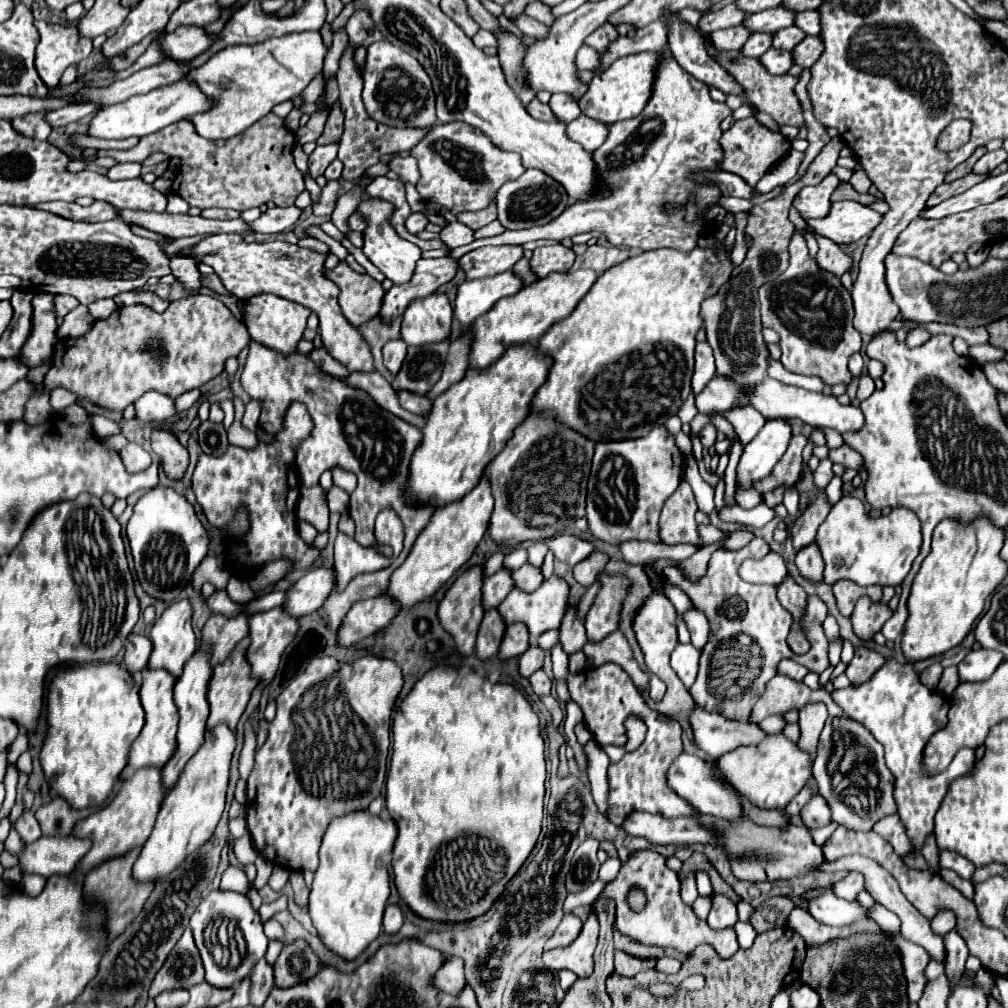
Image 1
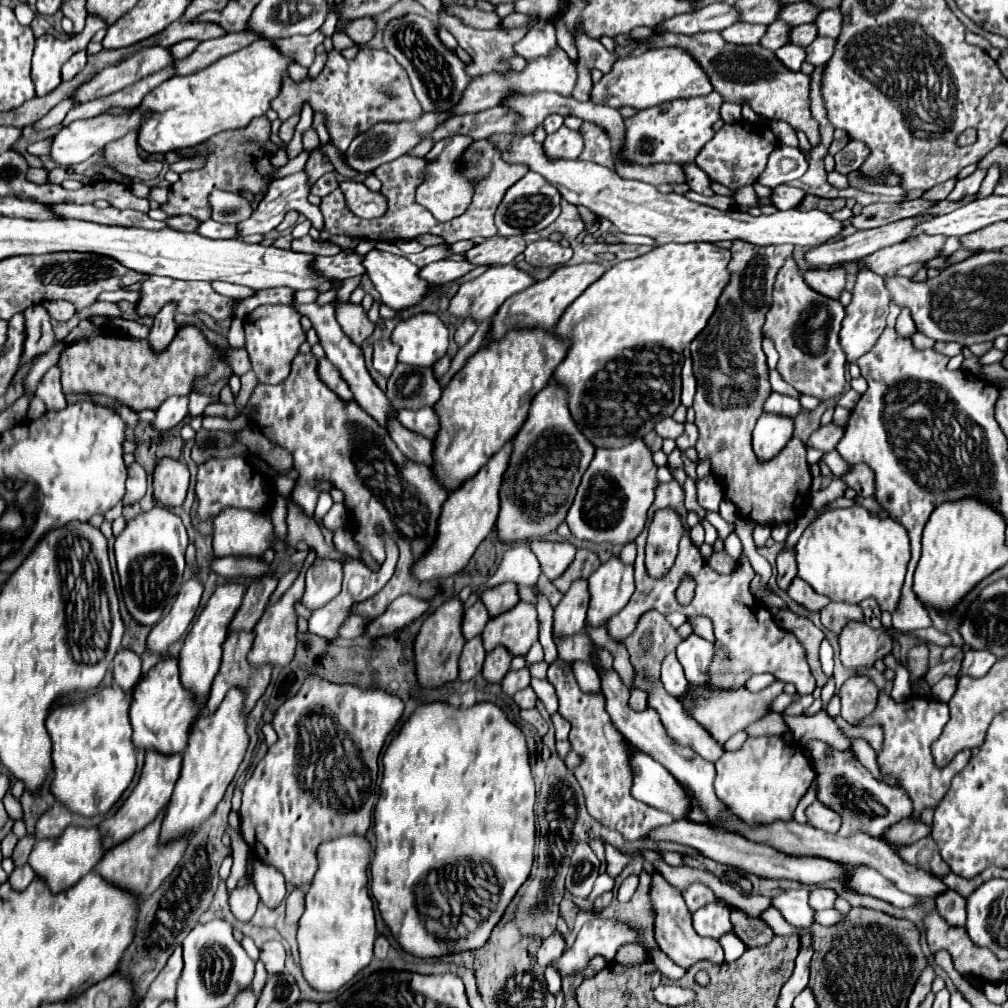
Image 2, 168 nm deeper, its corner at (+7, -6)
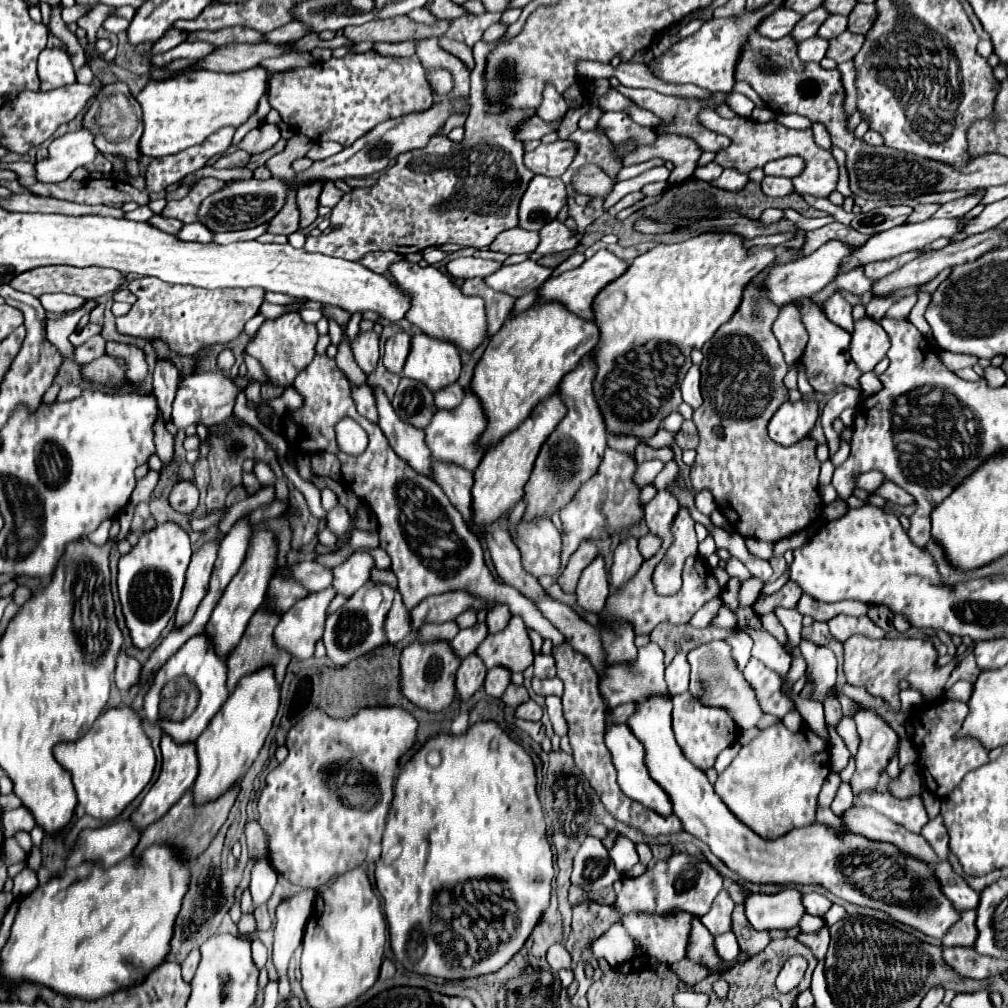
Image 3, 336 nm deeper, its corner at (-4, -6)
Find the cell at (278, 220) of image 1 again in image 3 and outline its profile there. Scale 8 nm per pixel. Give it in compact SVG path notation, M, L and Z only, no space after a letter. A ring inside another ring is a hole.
M189 223L189 225L183 225L183 229L179 231L183 239L187 241L211 241L215 237L213 231L209 231L209 227L205 227L203 223Z

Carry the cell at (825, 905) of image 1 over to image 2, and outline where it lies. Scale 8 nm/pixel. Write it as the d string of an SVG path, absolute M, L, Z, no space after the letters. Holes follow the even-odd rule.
M808 889L784 891L770 897L770 905L780 911L780 915L798 929L808 929L814 921L814 909L808 905Z

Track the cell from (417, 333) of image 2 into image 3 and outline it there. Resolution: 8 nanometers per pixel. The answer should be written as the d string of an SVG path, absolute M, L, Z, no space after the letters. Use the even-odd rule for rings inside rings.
M427 333L411 335L411 351L403 367L403 375L423 381L429 389L437 391L453 381L461 373L461 357L453 343L433 339Z

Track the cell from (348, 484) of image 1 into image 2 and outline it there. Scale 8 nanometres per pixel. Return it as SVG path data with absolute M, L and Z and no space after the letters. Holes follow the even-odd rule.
M334 503L332 509L324 515L322 519L322 525L328 529L328 531L336 531L338 527L342 527L344 523L348 521L348 513L346 513L346 507L342 503Z

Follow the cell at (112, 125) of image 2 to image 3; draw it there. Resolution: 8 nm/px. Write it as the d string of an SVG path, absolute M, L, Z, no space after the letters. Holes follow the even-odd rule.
M87 127L69 131L49 145L49 155L43 161L37 161L37 179L41 183L59 183L65 181L77 167L85 167L95 161L99 149L95 147L95 135Z

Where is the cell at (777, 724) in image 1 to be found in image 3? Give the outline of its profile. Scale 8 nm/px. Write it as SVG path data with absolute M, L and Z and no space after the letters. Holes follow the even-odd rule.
M735 741L735 743L729 745L725 751L719 753L719 757L717 757L717 761L715 761L715 769L717 769L717 773L721 773L721 771L735 759L735 755L739 753L739 749L741 749L741 743Z

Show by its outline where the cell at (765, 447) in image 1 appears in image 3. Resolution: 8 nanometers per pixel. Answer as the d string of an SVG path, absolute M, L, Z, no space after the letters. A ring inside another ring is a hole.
M815 399L783 403L767 425L769 437L779 445L789 447L809 435L817 417L819 417L819 411L817 411Z

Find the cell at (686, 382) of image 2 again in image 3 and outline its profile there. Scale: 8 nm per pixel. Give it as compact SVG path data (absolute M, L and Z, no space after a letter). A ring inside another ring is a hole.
M693 365L693 367L687 371L687 375L685 375L683 383L681 383L683 401L689 403L693 409L697 409L697 407L701 405L701 401L703 401L703 397L701 397L701 387L699 387L699 379L701 379L699 365Z

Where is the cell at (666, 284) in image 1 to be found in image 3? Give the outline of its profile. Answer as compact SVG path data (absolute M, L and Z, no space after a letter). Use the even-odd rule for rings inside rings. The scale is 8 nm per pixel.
M701 233L683 243L655 245L639 255L619 279L601 289L593 303L593 319L601 331L599 343L593 349L593 389L609 435L649 439L657 433L659 423L683 403L681 381L689 371L691 351L701 349L701 345L731 319L741 303L743 287L751 281L753 273L759 273L773 261L773 251L749 253L743 247L743 239L735 233Z

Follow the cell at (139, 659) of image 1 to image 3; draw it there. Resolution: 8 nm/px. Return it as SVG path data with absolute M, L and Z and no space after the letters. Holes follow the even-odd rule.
M119 653L117 657L117 669L115 669L115 683L119 691L129 691L141 681L141 663L135 657L129 657L127 653Z

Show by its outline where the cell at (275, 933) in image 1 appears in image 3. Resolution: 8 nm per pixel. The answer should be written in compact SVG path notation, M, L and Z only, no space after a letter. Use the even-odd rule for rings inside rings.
M305 889L299 891L297 895L283 899L278 905L275 916L275 943L273 943L273 963L279 971L279 997L285 999L289 997L291 987L289 987L289 961L295 953L295 949L301 945L303 931L313 913L315 903L315 891Z

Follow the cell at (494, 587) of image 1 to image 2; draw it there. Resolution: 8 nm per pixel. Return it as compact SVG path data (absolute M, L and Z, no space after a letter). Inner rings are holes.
M476 601L466 613L464 613L464 619L462 619L462 635L466 641L470 641L472 637L478 637L484 627L488 623L488 613L486 613L486 607L482 605L482 601Z

